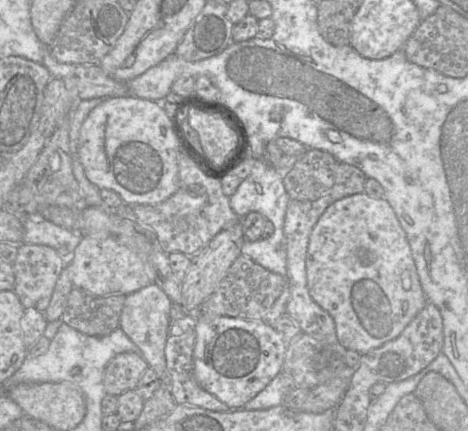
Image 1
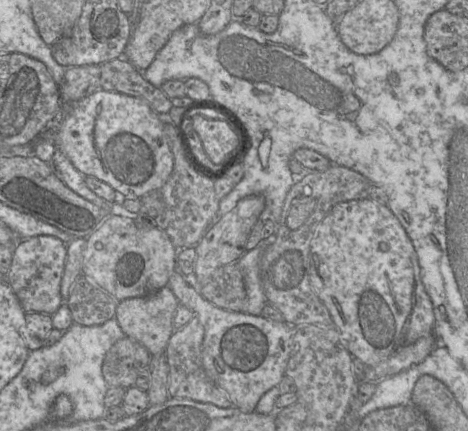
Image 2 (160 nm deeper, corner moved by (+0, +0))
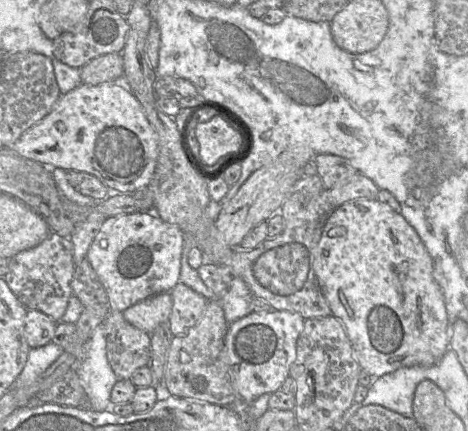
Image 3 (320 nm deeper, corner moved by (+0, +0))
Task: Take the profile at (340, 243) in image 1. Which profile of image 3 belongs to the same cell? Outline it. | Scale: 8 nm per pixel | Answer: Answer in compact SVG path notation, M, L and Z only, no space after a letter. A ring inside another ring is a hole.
M377 199L343 203L323 227L313 268L331 314L343 324L355 359L370 375L381 377L402 367L432 366L450 349L450 323L443 293L433 277L432 258L400 212Z

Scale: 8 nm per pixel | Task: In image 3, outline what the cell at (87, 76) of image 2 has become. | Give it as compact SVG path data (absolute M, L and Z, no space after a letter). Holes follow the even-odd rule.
M122 53L98 56L80 68L81 82L99 85L104 82L123 80L124 66Z

